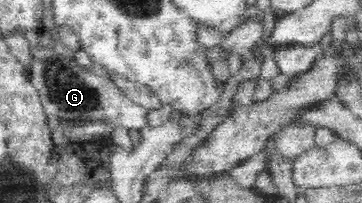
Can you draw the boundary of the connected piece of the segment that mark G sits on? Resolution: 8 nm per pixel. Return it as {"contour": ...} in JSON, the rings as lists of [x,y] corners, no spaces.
{"contour":[[[42,45],[40,48],[32,47],[32,50],[33,68],[30,79],[38,90],[46,114],[50,113],[76,124],[100,121],[112,128],[126,127],[129,130],[141,130],[150,126],[149,109],[134,103],[113,81],[95,75],[90,69],[81,68],[77,62],[69,62],[70,59],[64,59]]]}

